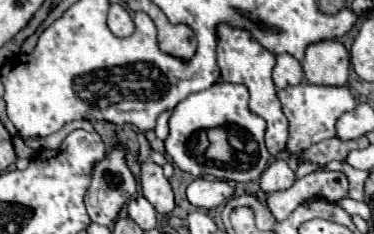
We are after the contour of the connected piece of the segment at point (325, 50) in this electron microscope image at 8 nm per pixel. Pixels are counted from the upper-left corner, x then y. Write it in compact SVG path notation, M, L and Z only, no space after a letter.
M339 41L311 43L303 59L305 79L315 85L345 85L349 75L349 53Z

